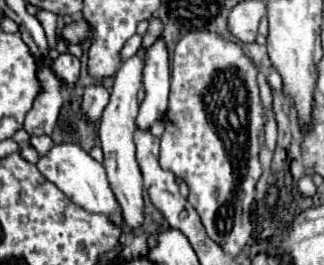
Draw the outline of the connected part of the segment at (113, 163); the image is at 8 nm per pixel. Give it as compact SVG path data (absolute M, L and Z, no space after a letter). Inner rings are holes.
M152 16L150 18L150 26L148 26L148 32L144 34L142 38L142 46L140 50L128 58L122 68L118 70L116 78L114 78L114 86L112 86L112 94L110 94L110 102L108 106L104 108L104 114L102 114L102 122L100 122L100 142L102 142L102 150L104 150L104 168L106 168L106 174L108 174L108 180L110 180L110 188L114 190L116 194L116 200L120 202L120 208L122 208L122 214L124 214L124 220L128 226L136 228L142 224L144 216L142 216L142 208L144 208L144 202L142 202L142 176L140 176L140 168L138 168L138 162L136 162L136 146L134 146L134 130L136 130L136 114L138 114L138 100L136 100L136 94L138 90L142 88L142 70L144 70L144 54L146 50L162 36L164 32L164 24L160 20L160 16Z

